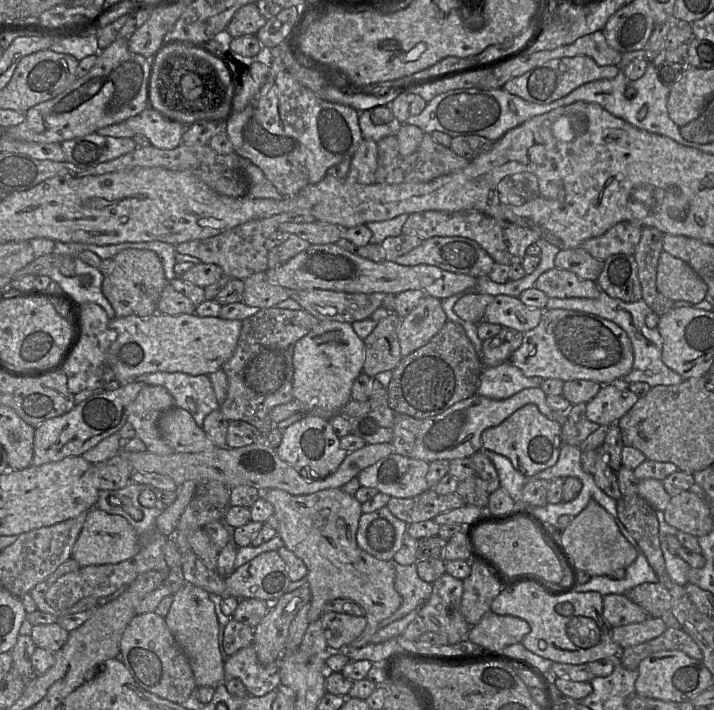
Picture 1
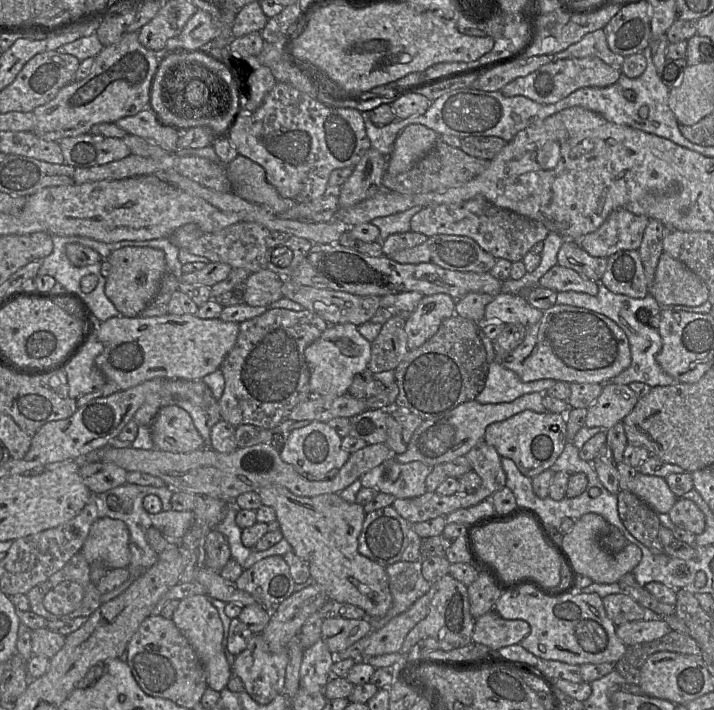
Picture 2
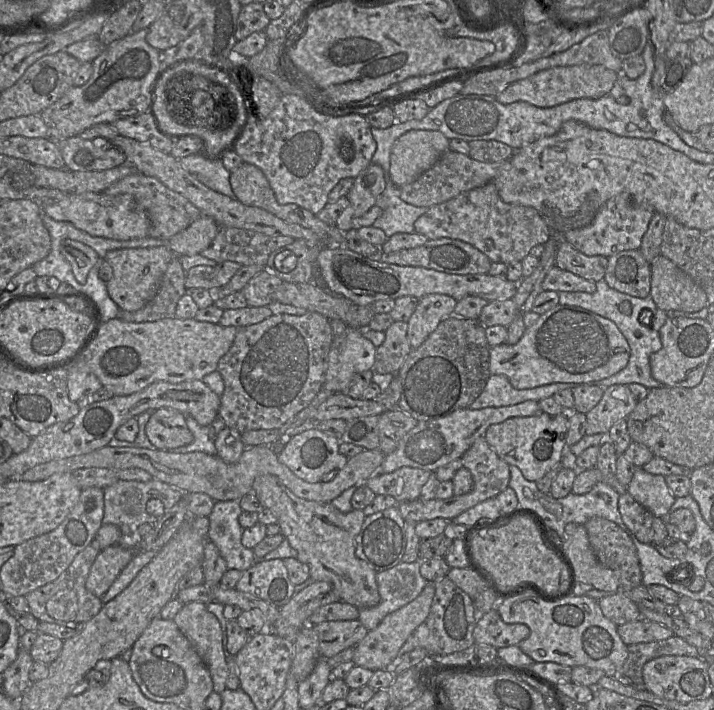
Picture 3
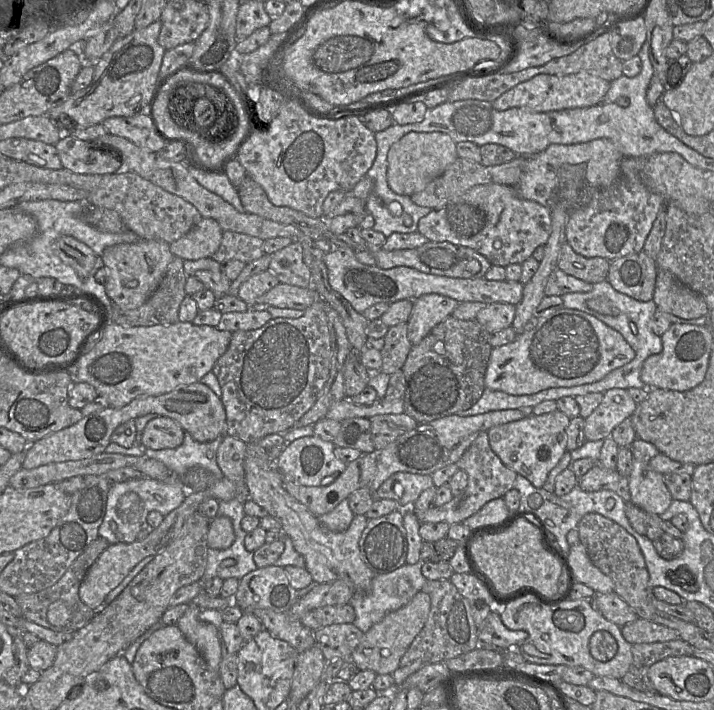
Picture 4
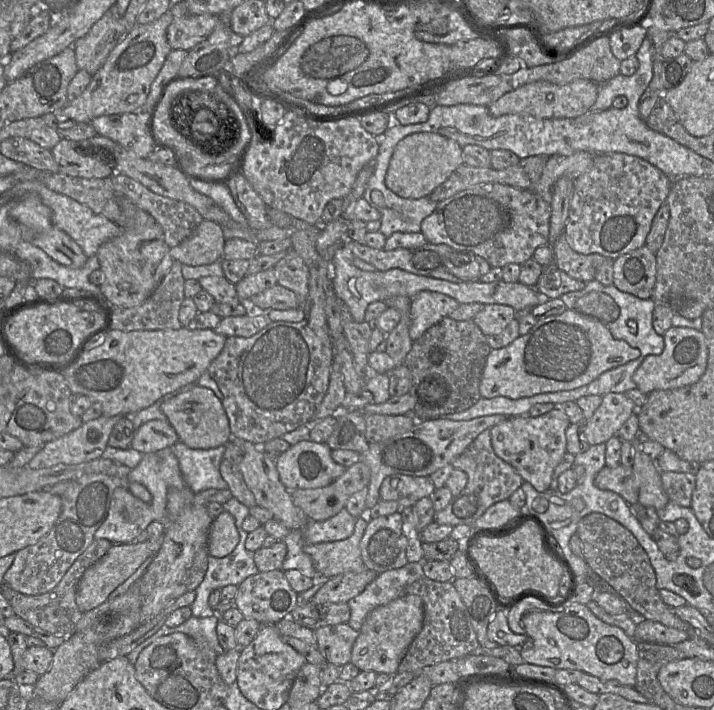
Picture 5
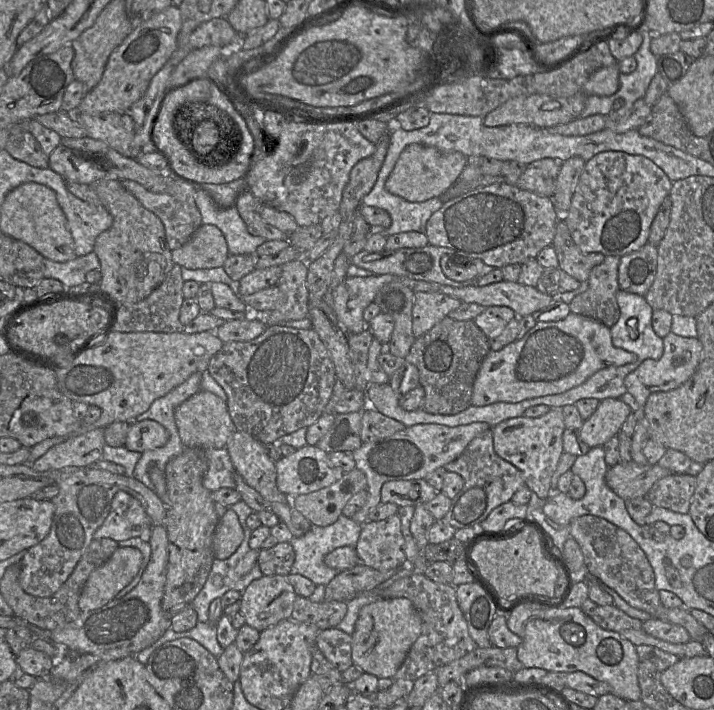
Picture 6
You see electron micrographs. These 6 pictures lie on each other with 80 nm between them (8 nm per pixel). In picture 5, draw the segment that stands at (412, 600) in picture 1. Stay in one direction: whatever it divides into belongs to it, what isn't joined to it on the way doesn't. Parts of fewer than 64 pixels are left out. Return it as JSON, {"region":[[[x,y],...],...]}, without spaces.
{"region":[[[408,562],[401,568],[378,574],[359,595],[347,602],[350,607],[348,625],[359,632],[372,610],[406,595],[405,588],[422,577],[424,577],[422,562]]]}

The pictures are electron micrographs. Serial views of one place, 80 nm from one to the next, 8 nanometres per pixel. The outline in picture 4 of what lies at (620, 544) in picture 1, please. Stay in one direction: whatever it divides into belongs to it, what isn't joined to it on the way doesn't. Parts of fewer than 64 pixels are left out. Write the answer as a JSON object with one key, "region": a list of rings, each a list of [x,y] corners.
{"region":[[[581,542],[570,546],[567,559],[576,582],[585,584],[596,593],[614,593],[613,581],[591,562]]]}

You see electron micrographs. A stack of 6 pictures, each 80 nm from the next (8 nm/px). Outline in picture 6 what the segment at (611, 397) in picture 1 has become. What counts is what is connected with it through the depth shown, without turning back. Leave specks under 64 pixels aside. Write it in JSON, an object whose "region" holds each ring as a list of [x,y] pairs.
{"region":[[[606,398],[579,430],[580,438],[590,448],[603,447],[613,436],[619,434],[621,426],[632,412],[620,398]]]}

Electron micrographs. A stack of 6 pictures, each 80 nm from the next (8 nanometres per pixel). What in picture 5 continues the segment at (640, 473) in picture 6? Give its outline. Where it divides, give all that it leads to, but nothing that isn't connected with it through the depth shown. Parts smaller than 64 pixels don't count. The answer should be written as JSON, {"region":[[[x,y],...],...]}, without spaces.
{"region":[[[604,466],[595,476],[594,484],[601,490],[610,490],[620,495],[628,505],[638,503],[638,487],[632,467]]]}

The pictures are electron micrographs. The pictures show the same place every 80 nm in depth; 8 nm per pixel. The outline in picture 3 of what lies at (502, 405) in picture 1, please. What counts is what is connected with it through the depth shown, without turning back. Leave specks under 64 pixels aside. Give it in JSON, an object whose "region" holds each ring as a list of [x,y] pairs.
{"region":[[[528,400],[511,406],[487,407],[482,409],[458,409],[434,420],[419,421],[399,442],[395,451],[385,456],[378,473],[391,473],[401,467],[413,467],[435,472],[447,463],[461,459],[474,441],[484,436],[490,425],[512,417],[526,417],[541,412],[538,401]]]}

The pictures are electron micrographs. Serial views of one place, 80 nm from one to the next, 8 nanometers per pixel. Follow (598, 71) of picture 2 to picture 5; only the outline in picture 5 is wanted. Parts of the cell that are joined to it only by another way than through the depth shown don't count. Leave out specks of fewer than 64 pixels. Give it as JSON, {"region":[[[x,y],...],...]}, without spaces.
{"region":[[[577,79],[566,85],[556,85],[547,81],[525,84],[508,92],[488,106],[492,117],[507,114],[527,114],[537,118],[557,119],[576,118],[586,114],[594,105],[599,92],[599,85],[587,79]]]}

